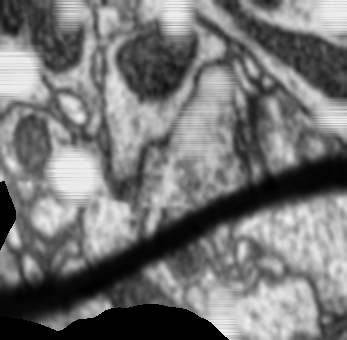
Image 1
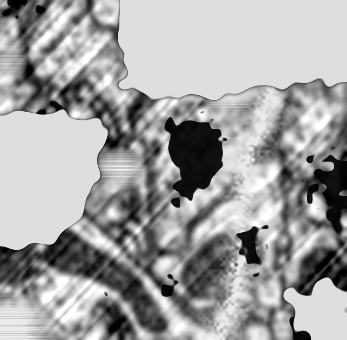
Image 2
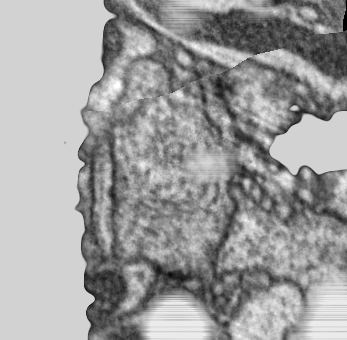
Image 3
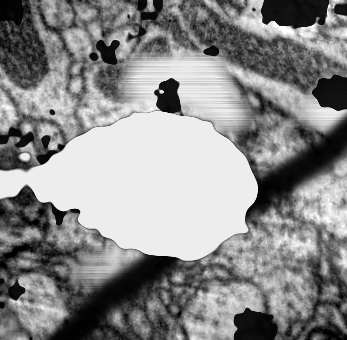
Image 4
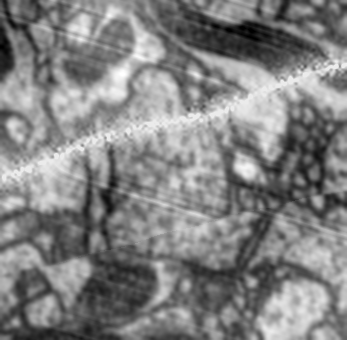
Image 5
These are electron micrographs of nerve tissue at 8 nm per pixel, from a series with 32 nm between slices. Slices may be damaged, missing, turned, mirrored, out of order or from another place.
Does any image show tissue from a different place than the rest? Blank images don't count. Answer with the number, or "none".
none

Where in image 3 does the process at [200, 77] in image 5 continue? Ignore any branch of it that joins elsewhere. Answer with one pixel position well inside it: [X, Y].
[183, 56]

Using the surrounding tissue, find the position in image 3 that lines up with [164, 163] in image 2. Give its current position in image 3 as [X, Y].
[200, 135]

